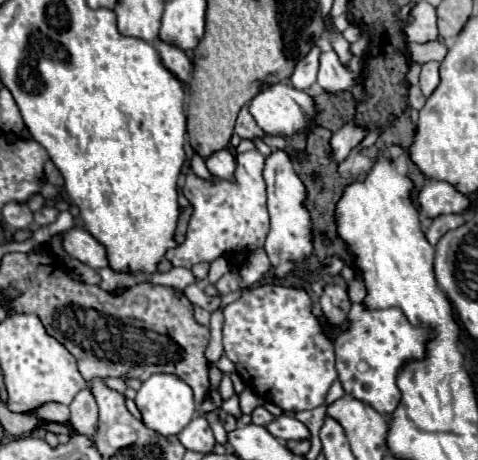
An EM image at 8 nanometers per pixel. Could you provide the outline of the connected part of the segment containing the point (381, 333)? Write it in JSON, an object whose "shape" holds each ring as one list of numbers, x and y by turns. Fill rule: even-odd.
{"shape":[[354,304,348,314,350,326,336,336,338,378,348,396,370,404,378,414,392,414,400,404,398,376,406,364,424,360,428,342,434,340,434,328,428,324,410,324,402,310,384,308,372,310,362,304]]}

